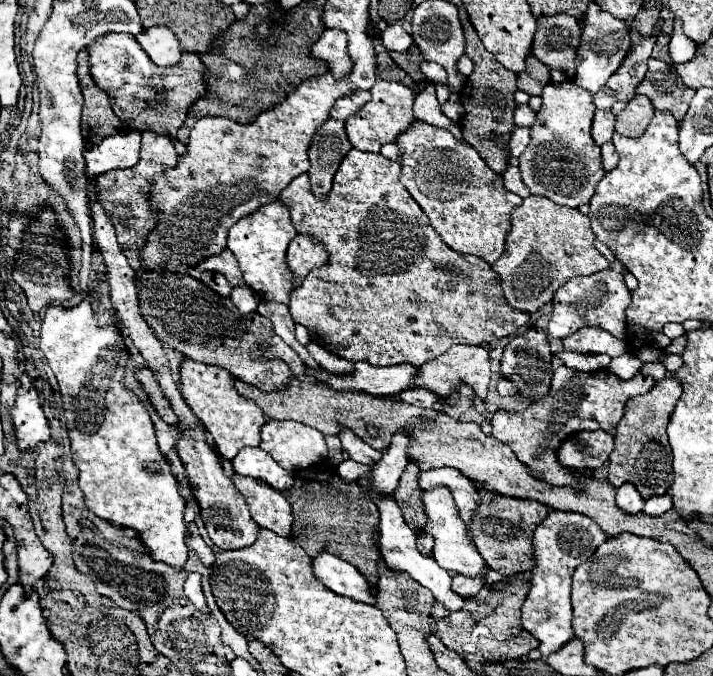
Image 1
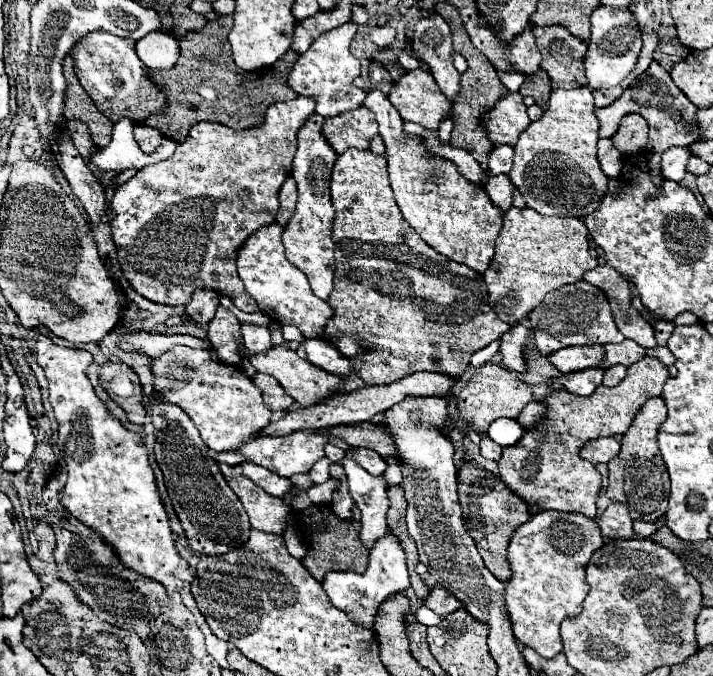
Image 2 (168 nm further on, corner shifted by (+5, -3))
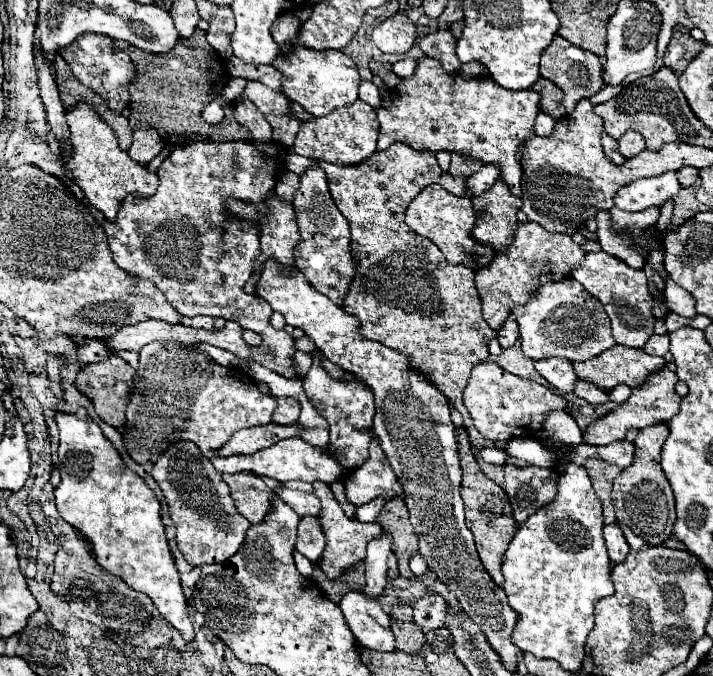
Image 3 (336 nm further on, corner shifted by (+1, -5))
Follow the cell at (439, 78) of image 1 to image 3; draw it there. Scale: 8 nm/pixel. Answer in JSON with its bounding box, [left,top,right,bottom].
[392,58,416,78]

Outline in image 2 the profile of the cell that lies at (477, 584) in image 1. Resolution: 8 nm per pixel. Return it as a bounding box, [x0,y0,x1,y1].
[424,586,460,618]

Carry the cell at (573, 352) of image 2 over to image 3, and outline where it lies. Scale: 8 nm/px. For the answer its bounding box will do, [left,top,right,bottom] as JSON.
[536,358,576,392]

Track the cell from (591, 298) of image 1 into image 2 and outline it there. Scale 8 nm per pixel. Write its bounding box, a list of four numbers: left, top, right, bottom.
[528,280,624,356]

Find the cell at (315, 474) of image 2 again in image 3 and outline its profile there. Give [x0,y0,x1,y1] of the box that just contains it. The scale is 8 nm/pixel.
[314,480,382,578]

